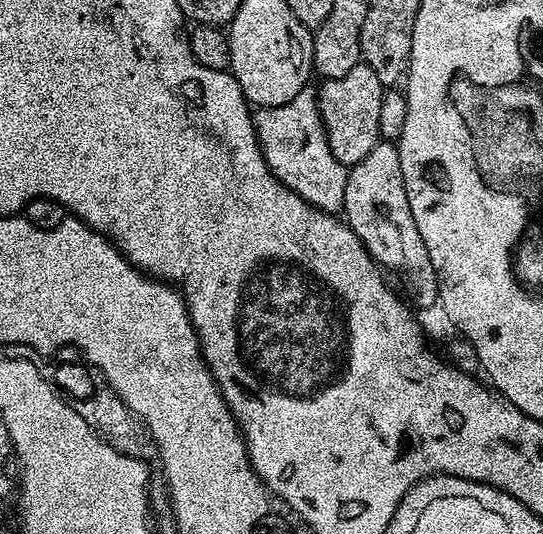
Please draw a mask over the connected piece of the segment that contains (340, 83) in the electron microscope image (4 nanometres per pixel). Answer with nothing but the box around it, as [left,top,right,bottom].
[317,62,384,165]

